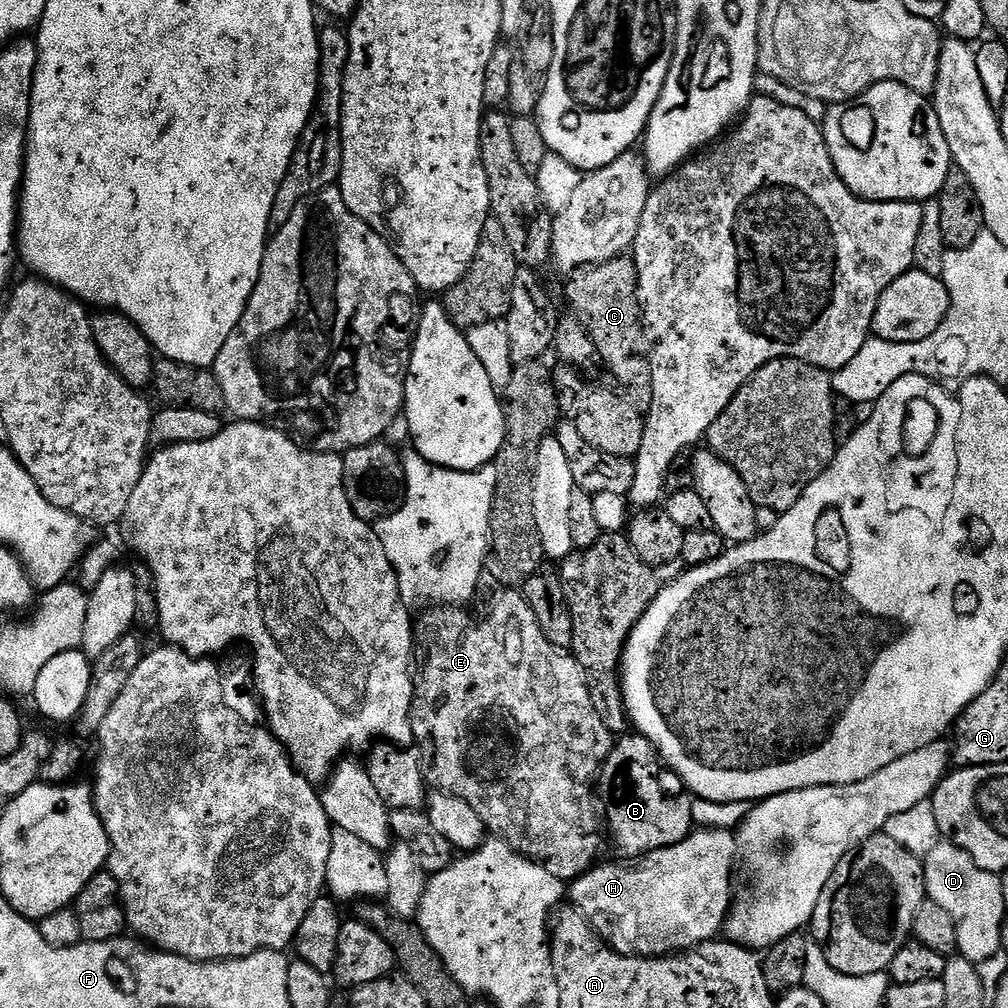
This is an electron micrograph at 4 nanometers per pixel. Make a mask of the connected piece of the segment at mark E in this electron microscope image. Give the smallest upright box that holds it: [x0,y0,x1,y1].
[412,590,614,882]

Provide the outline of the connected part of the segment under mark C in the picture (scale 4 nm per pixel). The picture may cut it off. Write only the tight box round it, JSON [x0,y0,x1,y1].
[564,254,654,414]

